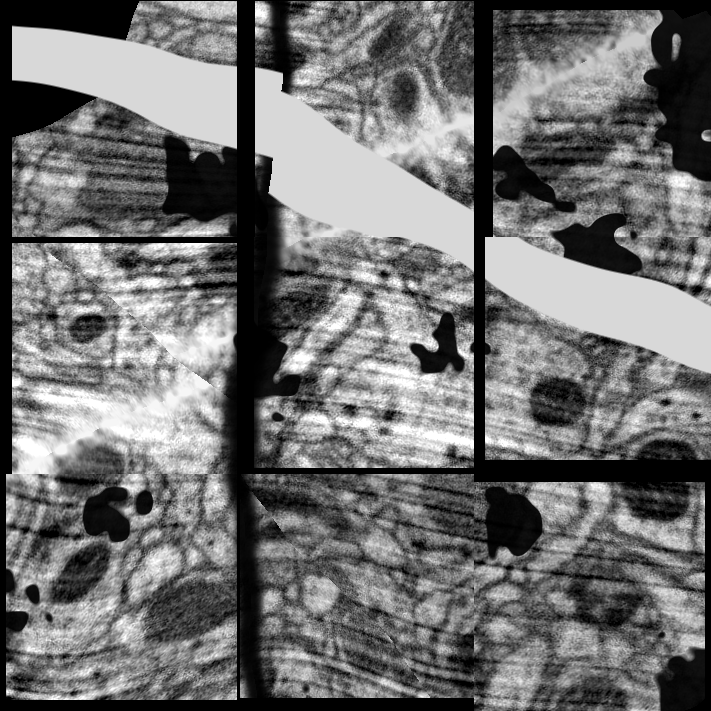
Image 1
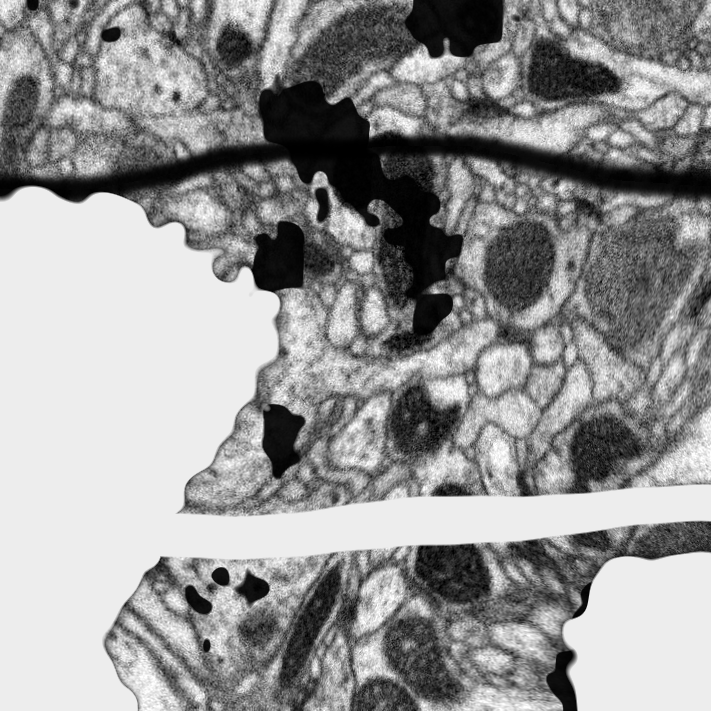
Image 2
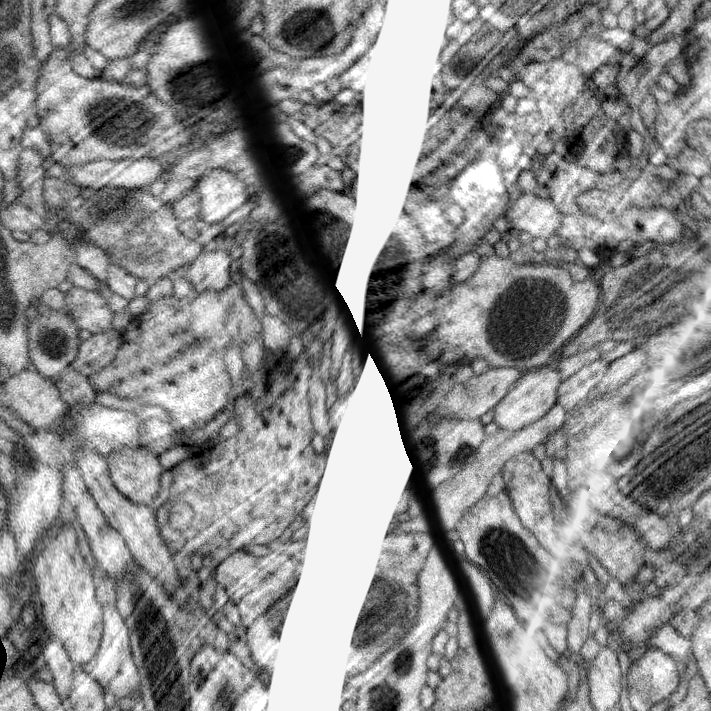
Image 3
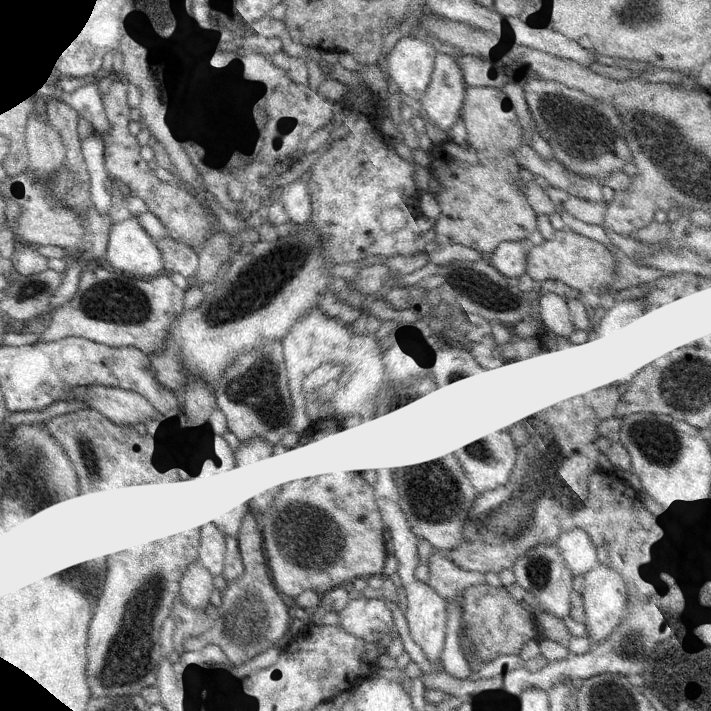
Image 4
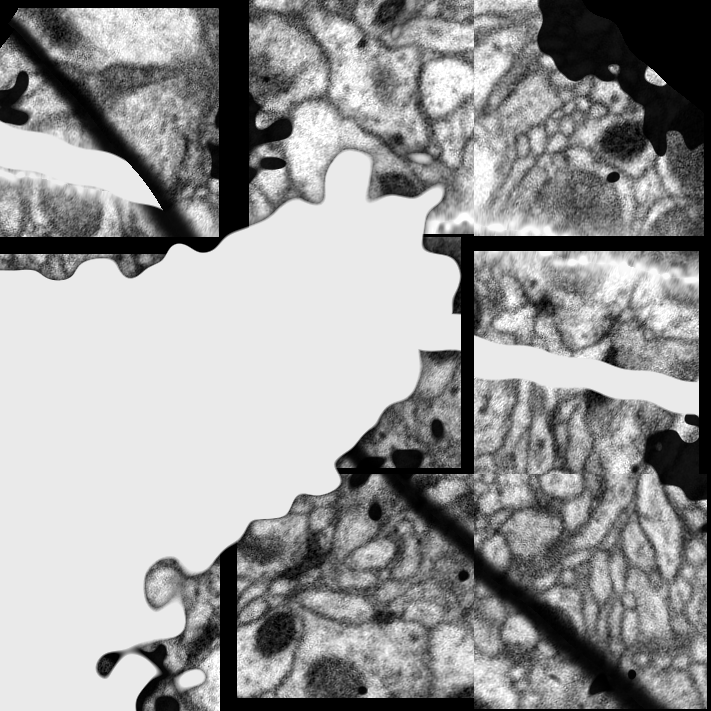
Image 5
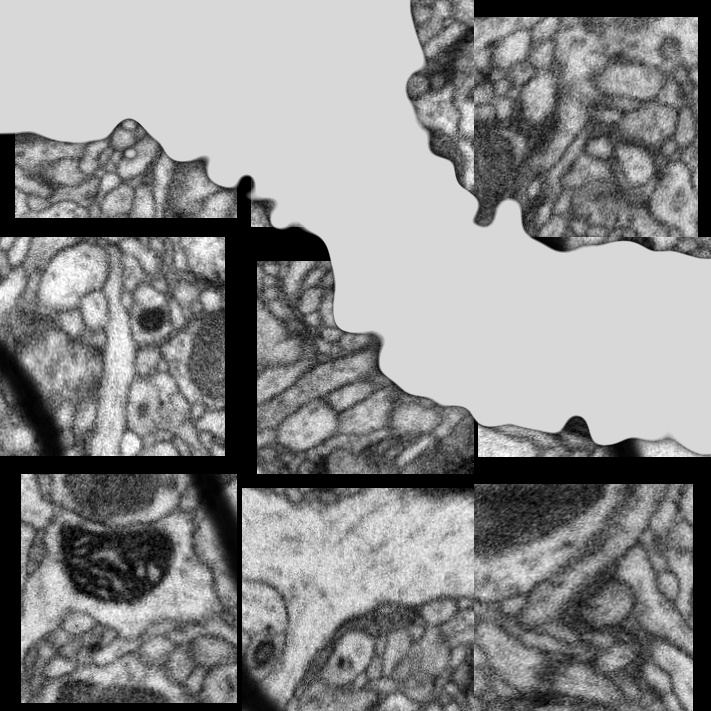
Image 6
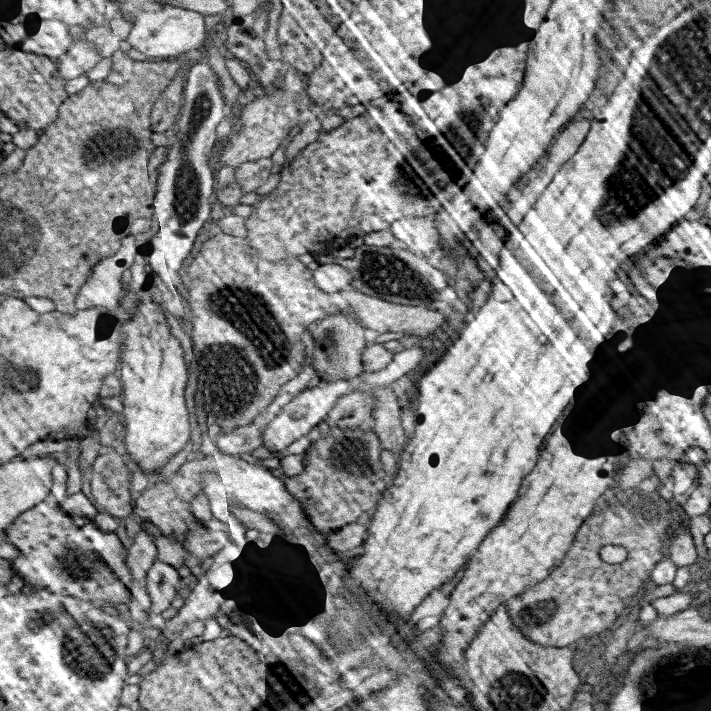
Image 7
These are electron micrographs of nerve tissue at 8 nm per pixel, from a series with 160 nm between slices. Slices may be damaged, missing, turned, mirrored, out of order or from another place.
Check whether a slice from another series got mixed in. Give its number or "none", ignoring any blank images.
7

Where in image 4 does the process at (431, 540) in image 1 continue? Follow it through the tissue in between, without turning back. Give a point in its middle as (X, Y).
(484, 201)

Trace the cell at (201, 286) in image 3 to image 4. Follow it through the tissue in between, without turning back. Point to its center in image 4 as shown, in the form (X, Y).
(508, 260)

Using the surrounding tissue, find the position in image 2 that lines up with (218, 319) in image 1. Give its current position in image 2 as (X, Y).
(508, 206)

